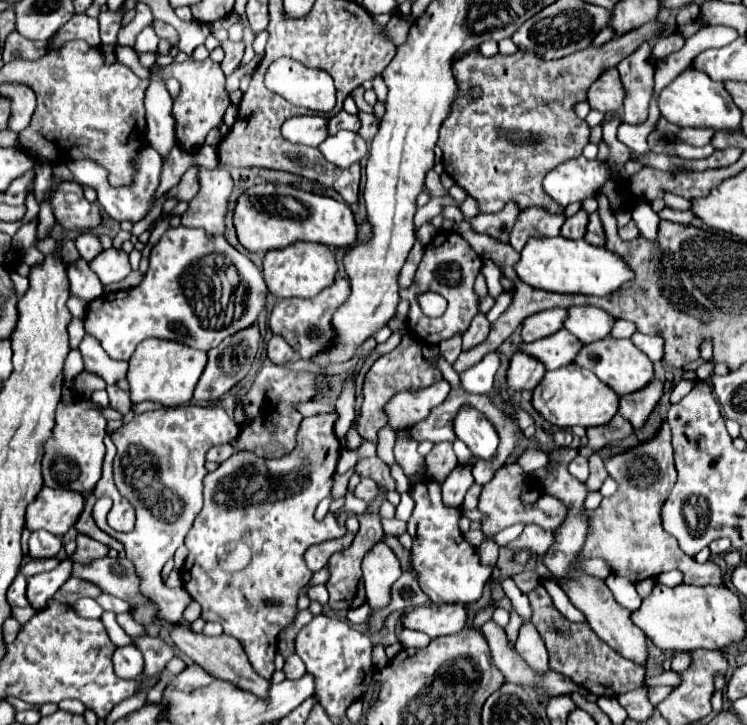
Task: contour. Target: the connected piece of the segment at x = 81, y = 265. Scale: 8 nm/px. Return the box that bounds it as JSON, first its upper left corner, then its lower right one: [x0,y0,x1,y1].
[68,260,104,302]

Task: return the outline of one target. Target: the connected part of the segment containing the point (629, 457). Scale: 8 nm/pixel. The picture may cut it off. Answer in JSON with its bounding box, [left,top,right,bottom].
[578,422,724,586]

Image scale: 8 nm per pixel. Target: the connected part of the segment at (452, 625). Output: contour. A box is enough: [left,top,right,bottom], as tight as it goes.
[402,604,468,638]

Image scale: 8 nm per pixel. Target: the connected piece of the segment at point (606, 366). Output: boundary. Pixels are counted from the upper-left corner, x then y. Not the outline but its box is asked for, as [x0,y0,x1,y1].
[574,338,654,396]

